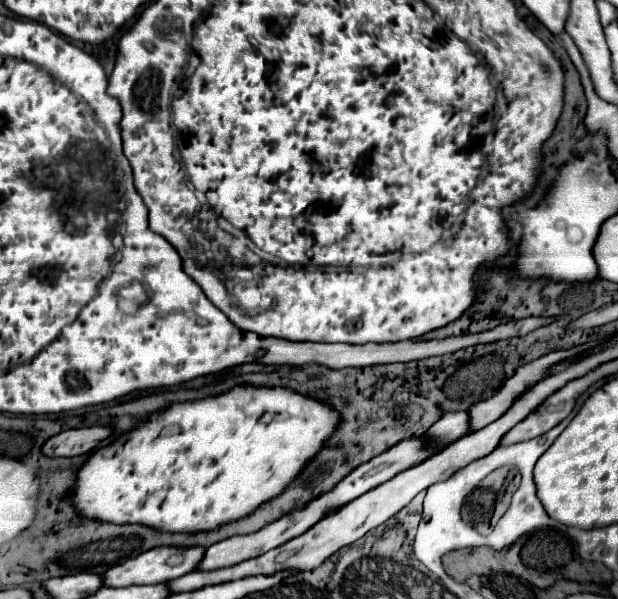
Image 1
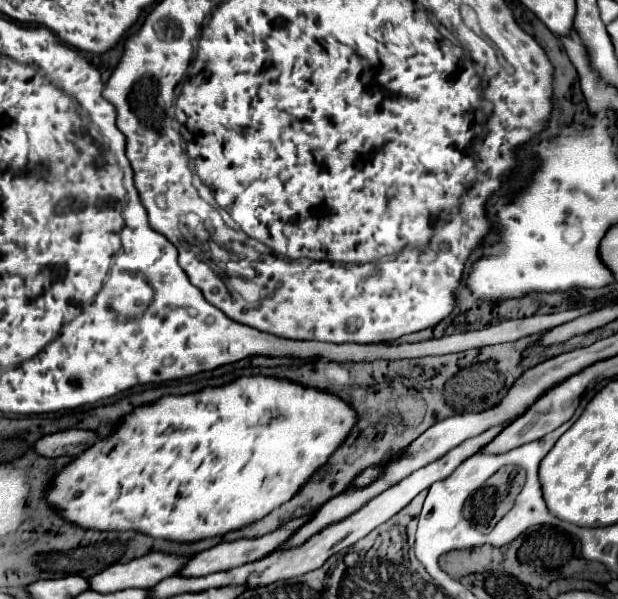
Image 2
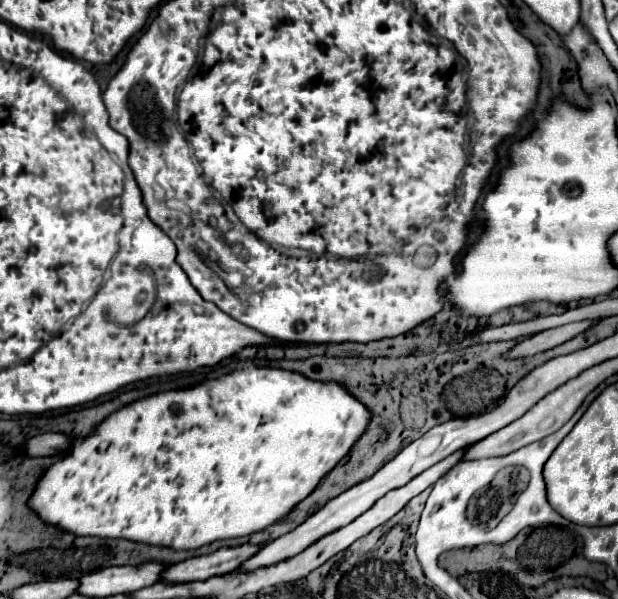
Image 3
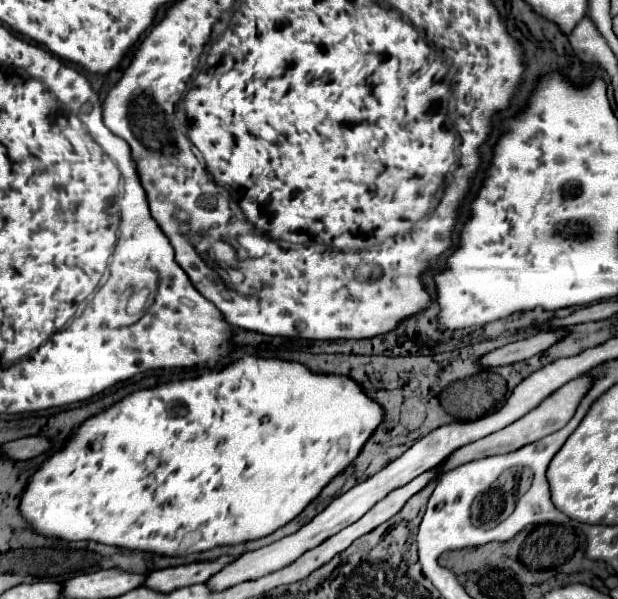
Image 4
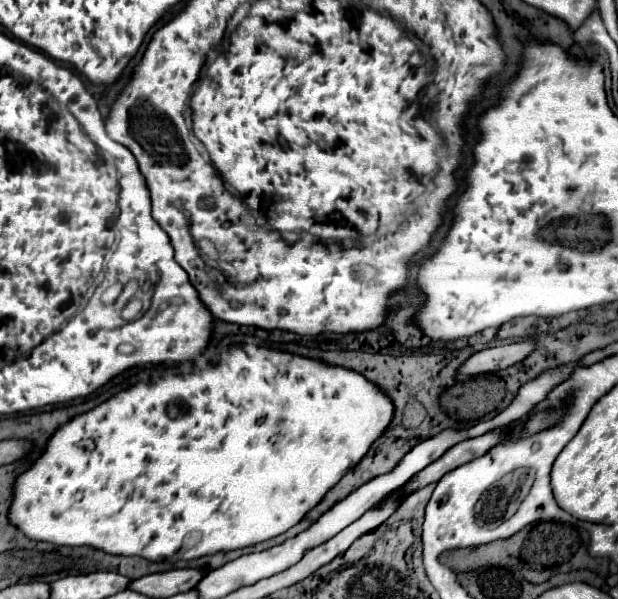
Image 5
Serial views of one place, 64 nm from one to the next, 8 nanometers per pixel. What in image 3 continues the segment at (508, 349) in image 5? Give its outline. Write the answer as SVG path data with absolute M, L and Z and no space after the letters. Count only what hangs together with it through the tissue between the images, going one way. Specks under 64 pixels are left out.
M574 322L574 324L566 324L566 326L558 326L558 328L552 328L552 330L544 330L540 334L534 334L534 336L528 336L526 340L518 342L510 352L504 354L504 358L508 360L514 360L514 358L526 358L526 356L534 356L538 352L544 352L544 350L550 350L570 338L574 338L576 334L584 332L588 326L592 326L594 322Z

